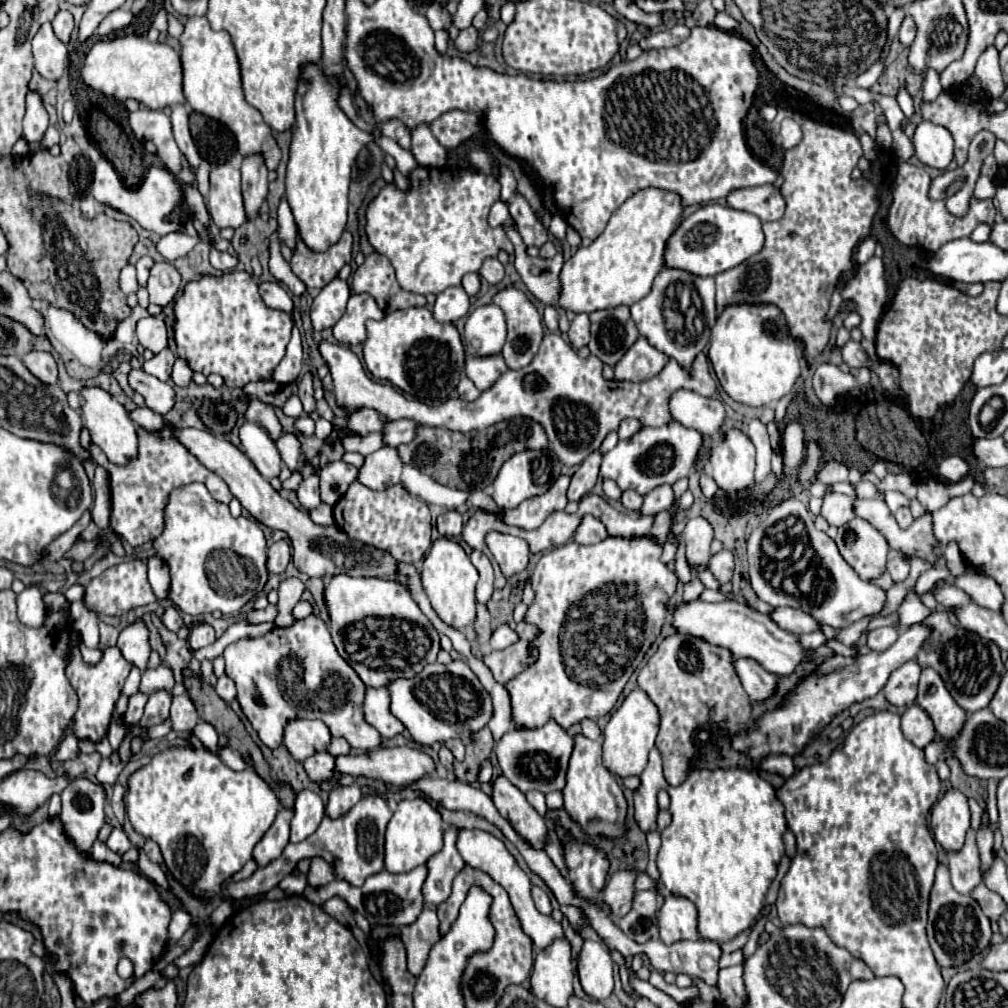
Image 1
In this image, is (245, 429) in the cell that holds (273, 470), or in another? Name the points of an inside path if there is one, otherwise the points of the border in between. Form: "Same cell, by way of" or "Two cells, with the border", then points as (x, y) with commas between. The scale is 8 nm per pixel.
Same cell, by way of (273, 468)

